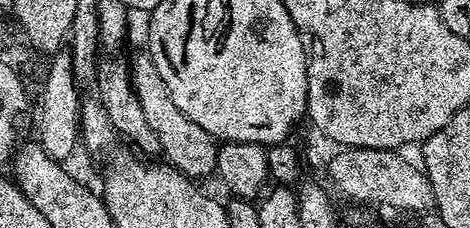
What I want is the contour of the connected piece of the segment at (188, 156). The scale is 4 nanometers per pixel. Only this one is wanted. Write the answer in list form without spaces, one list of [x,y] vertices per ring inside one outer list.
[[[142,54],[135,58],[134,66],[132,65],[132,81],[145,121],[159,139],[165,163],[191,178],[213,177],[218,166],[219,145],[214,137],[208,134],[208,130],[204,130],[204,126],[196,126],[196,122],[192,122],[192,118],[188,118],[188,114],[184,114],[184,110],[180,110],[180,106],[172,102],[172,94],[168,94],[168,86],[164,86],[164,78],[160,78],[160,70],[156,70],[149,55]]]

